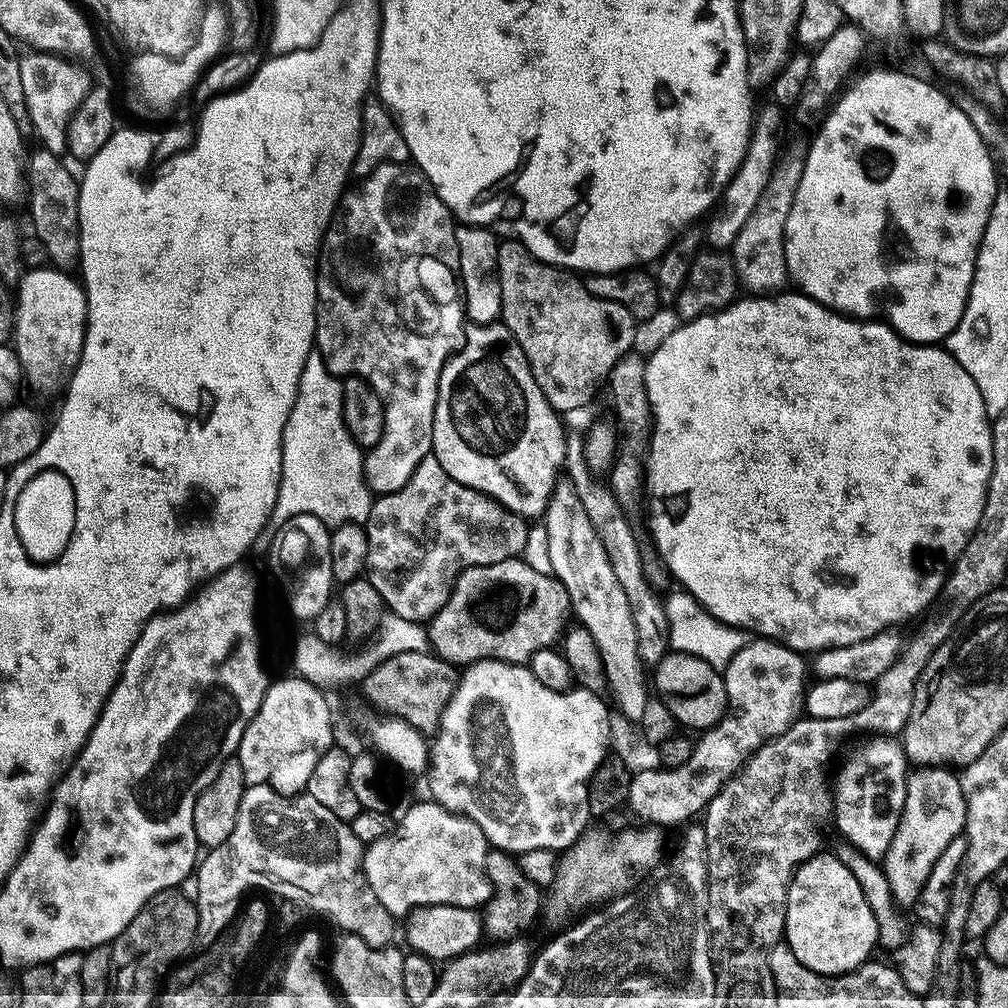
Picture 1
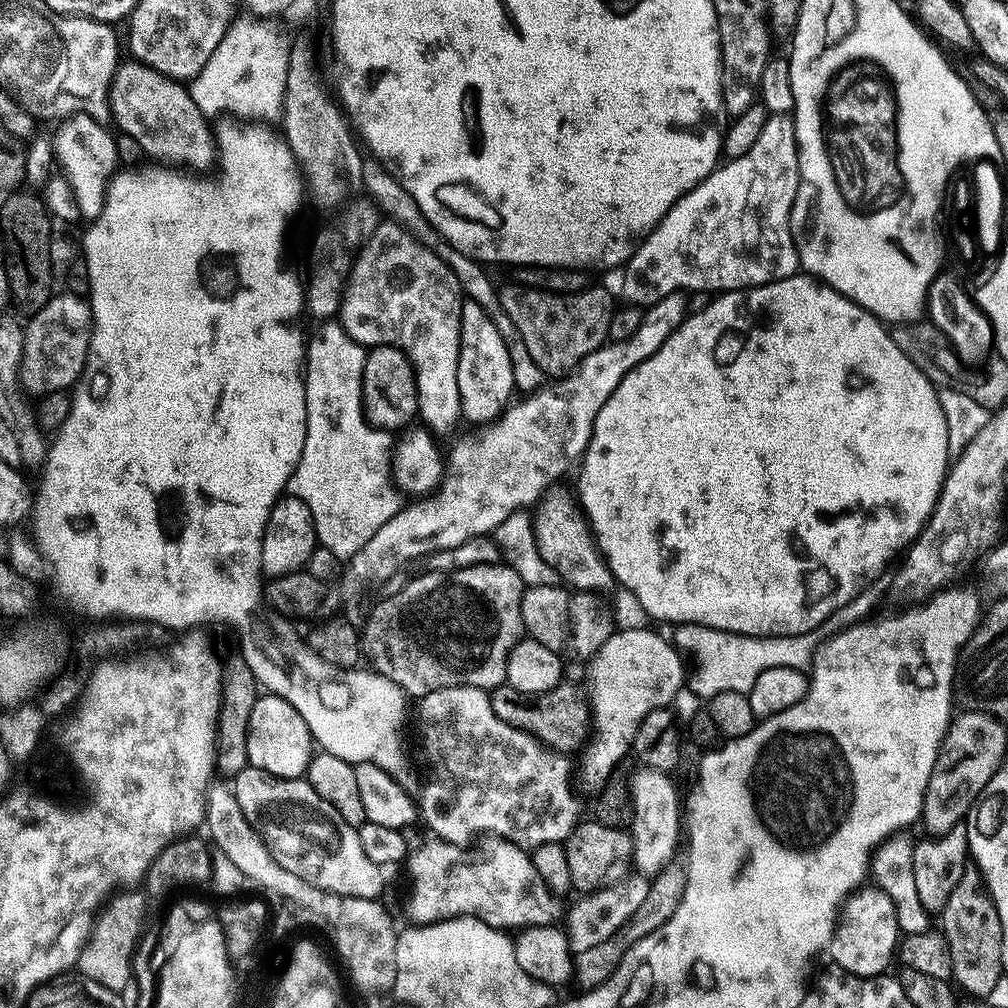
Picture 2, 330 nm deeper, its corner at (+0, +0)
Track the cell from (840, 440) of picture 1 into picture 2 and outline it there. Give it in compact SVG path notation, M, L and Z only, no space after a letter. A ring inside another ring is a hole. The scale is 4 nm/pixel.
M797 274L785 280L776 280L773 284L763 284L760 288L750 288L738 292L726 292L717 295L701 312L693 311L678 329L674 330L666 342L650 358L636 368L632 368L618 383L617 389L606 399L605 405L598 411L593 424L592 437L588 448L579 461L580 477L576 480L575 495L578 503L584 509L588 518L593 536L596 538L596 547L600 550L605 564L612 571L612 580L621 584L624 592L634 594L636 604L653 620L669 620L672 626L681 624L701 624L707 628L726 630L743 636L801 636L807 632L823 629L823 624L835 612L851 605L860 592L872 585L880 576L889 571L888 563L896 555L903 553L909 546L915 544L921 533L928 527L936 504L940 501L940 493L944 491L944 482L950 471L950 453L948 450L948 426L944 407L940 404L940 392L937 385L928 380L922 370L908 357L908 353L900 347L899 343L887 332L881 321L872 316L861 306L846 298L840 292L829 288L827 284L807 275Z

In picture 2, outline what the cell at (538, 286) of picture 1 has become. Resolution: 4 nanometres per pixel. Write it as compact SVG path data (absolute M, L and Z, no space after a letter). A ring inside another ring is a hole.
M509 282L499 289L499 295L502 310L514 322L526 350L545 377L563 378L575 372L587 355L604 346L609 339L614 303L604 288L592 286L582 292L565 294Z

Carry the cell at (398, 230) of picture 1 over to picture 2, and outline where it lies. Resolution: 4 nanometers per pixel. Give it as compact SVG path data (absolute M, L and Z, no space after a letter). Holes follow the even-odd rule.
M382 222L379 224L374 230L372 237L355 253L351 272L347 276L347 284L344 287L344 297L338 313L339 323L343 324L345 330L350 334L350 338L354 338L359 344L364 345L365 349L396 347L408 355L409 361L416 374L418 416L426 425L428 431L433 434L450 431L451 428L455 426L456 420L459 421L461 419L460 395L458 394L458 354L460 353L460 331L462 330L462 306L464 305L465 299L466 297L461 291L461 284L450 265L447 265L434 250L428 249L426 245L423 245L422 242L420 242L414 234L408 232L402 224L395 222Z

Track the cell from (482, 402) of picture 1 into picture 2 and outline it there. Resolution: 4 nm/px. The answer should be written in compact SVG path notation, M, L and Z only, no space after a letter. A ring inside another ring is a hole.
M560 487L549 488L535 505L532 530L535 533L537 549L569 589L603 593L603 588L612 580L612 571L596 547L596 538L577 497L569 489L568 493L566 489Z

